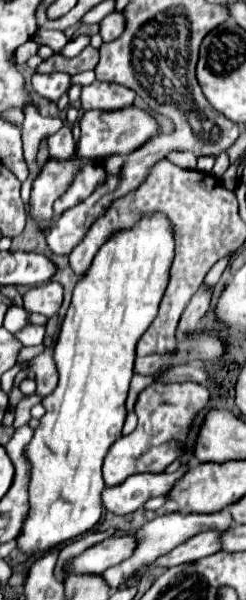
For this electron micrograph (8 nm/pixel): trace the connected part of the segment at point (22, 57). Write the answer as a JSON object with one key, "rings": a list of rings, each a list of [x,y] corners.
{"rings":[[[27,41],[27,43],[23,43],[23,45],[17,49],[17,61],[19,61],[19,63],[25,63],[31,55],[37,53],[37,49],[39,49],[39,45],[37,45],[35,41]]]}

